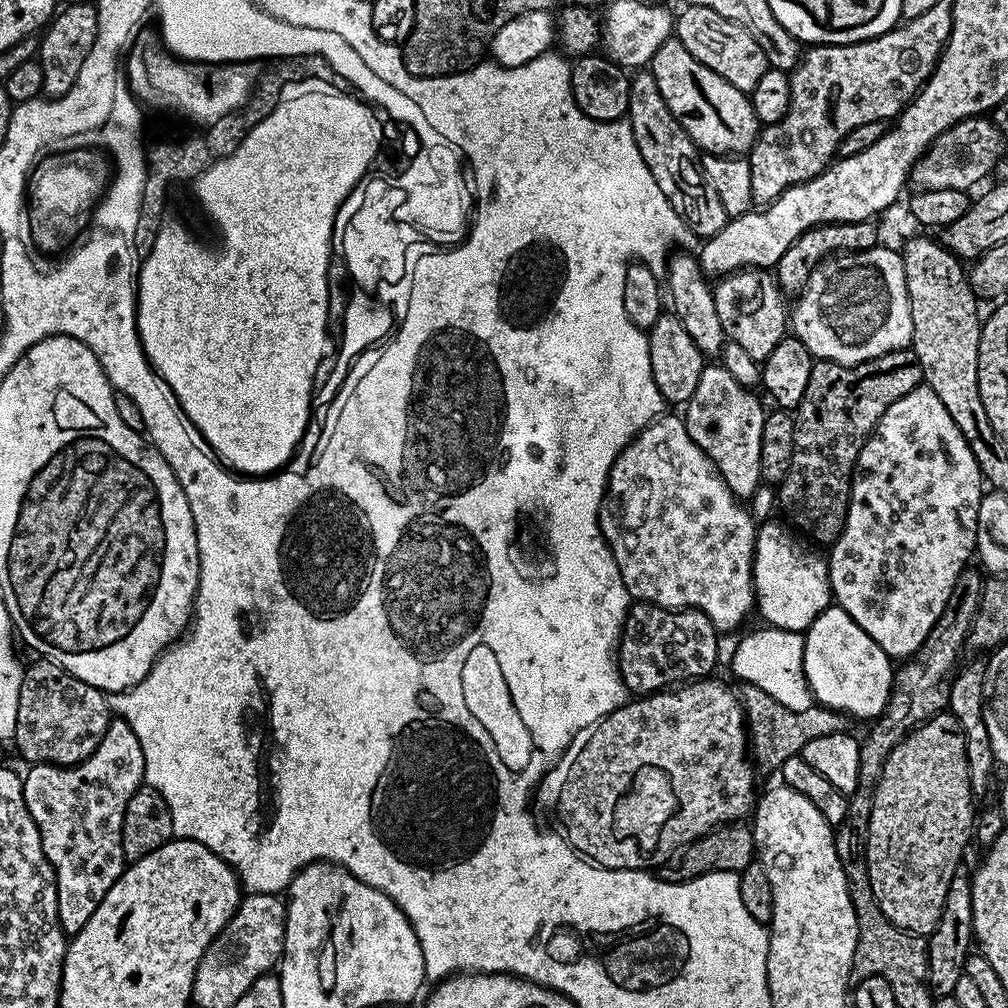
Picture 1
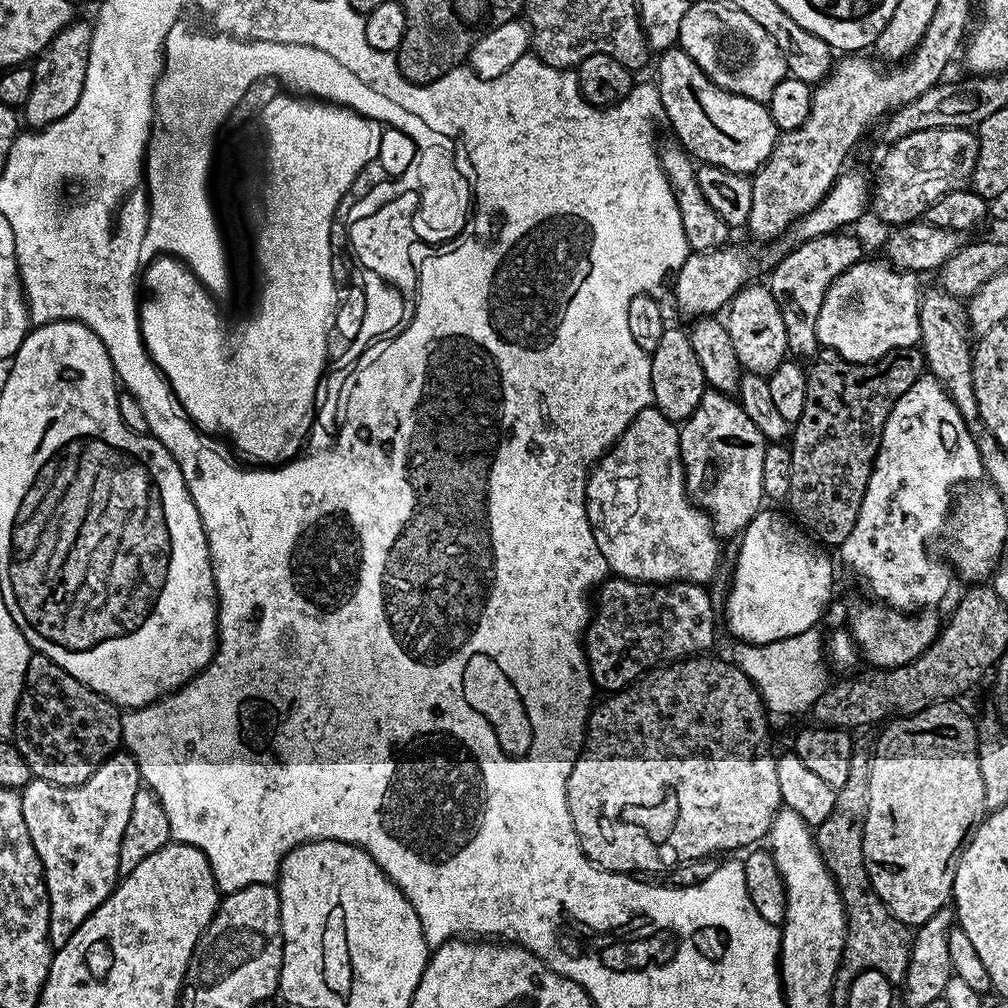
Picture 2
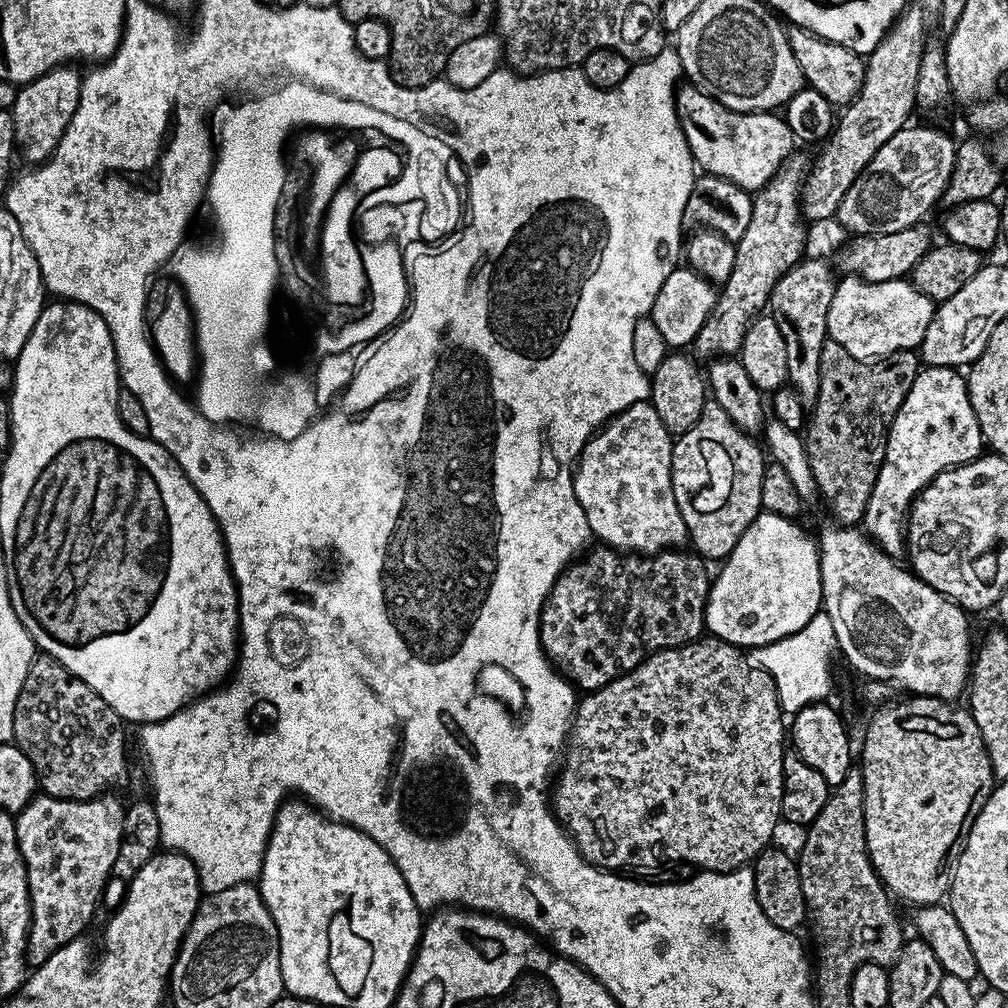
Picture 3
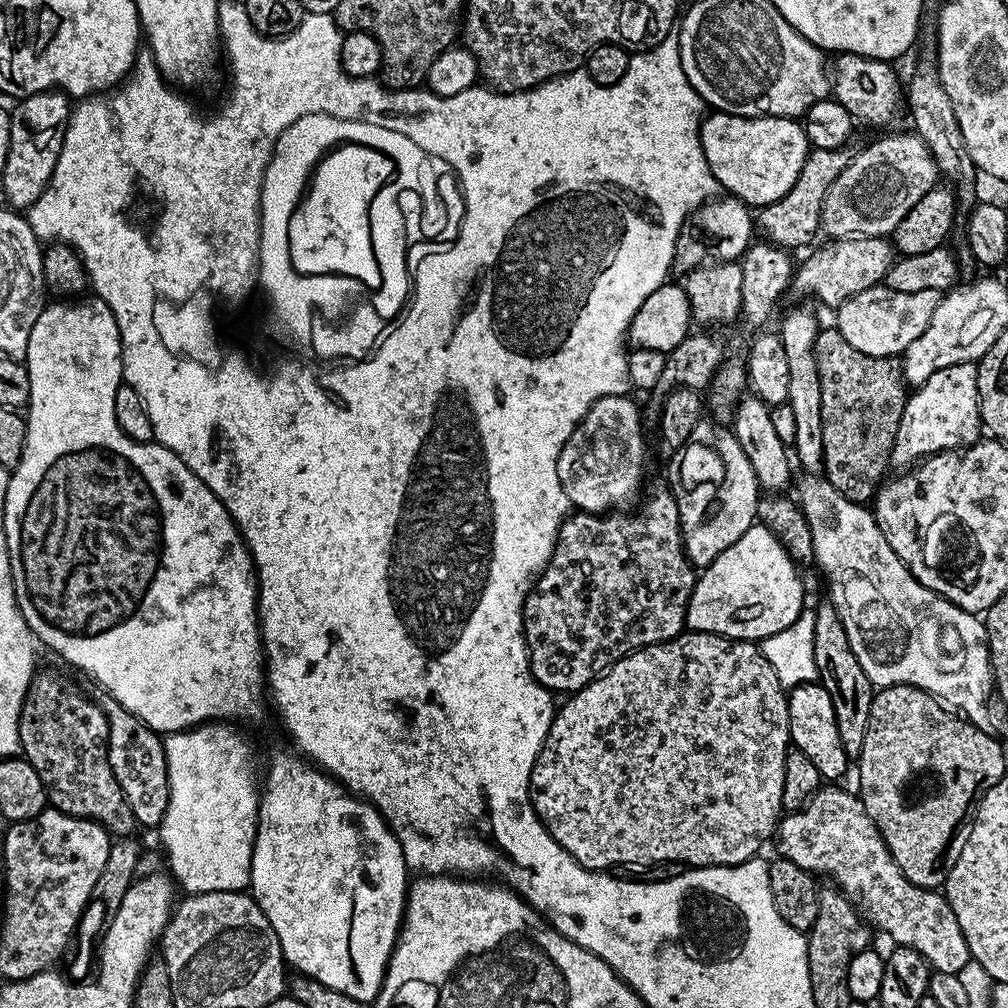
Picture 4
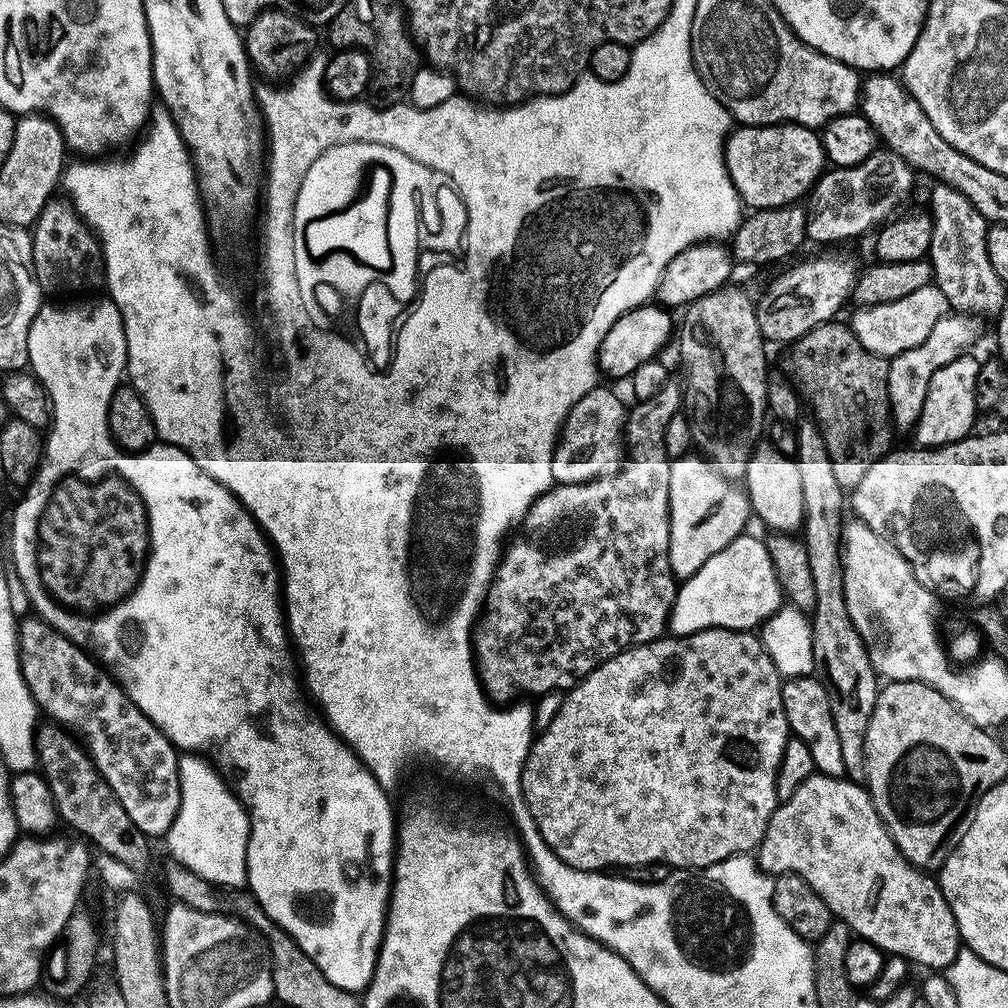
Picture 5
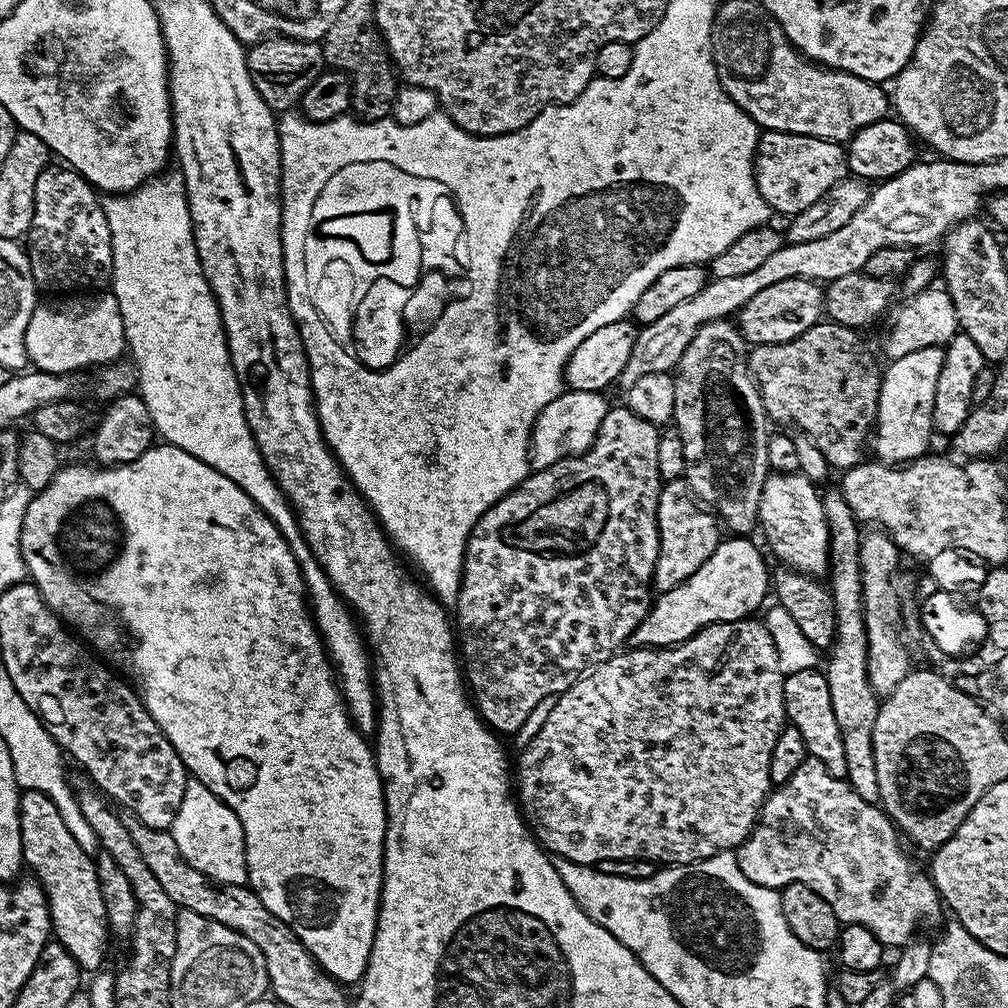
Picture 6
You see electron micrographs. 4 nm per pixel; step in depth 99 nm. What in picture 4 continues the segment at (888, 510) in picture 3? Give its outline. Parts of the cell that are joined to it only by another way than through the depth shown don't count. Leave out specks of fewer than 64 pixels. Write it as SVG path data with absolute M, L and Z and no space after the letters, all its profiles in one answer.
M976 364L946 366L942 370L930 374L930 378L926 378L926 382L919 385L909 395L908 401L904 403L902 422L898 422L898 434L894 438L891 467L896 468L896 470L904 470L929 456L936 455L938 452L963 450L969 444L977 443L981 436L982 425L980 422L980 399L978 398Z

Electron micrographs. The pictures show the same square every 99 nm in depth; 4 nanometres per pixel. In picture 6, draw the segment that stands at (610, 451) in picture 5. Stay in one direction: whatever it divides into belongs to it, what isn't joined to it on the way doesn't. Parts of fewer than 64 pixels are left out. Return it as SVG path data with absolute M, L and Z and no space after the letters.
M565 390L538 415L532 427L532 442L528 445L528 459L533 469L549 468L568 456L581 456L596 440L610 404L599 392Z

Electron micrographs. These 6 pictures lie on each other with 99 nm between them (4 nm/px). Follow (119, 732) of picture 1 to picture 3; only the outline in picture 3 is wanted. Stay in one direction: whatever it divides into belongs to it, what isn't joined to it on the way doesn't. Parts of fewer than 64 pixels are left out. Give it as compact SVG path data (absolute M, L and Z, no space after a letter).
M37 794L20 812L15 813L16 837L26 866L32 903L28 927L26 959L35 966L50 954L62 950L92 920L96 904L101 903L105 884L112 876L114 858L122 842L125 805L116 794L94 800L63 800Z

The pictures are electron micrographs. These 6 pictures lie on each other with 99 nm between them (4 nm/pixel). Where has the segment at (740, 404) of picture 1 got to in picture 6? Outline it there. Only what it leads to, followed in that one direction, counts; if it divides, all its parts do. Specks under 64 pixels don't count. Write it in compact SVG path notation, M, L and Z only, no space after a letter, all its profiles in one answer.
M687 479L669 480L660 489L658 498L658 530L660 531L660 545L658 546L658 562L654 577L654 588L657 593L668 592L678 586L714 550L722 543L721 525L717 517L707 507L701 506L692 491L688 489Z

